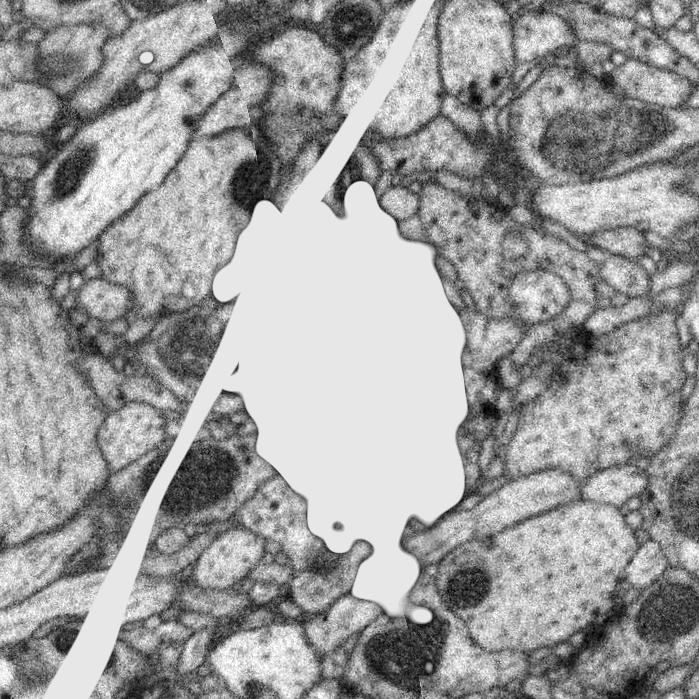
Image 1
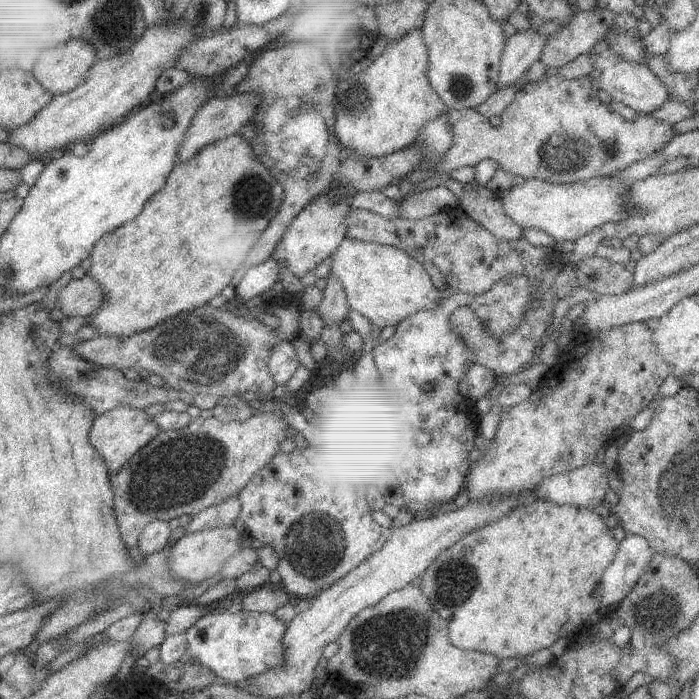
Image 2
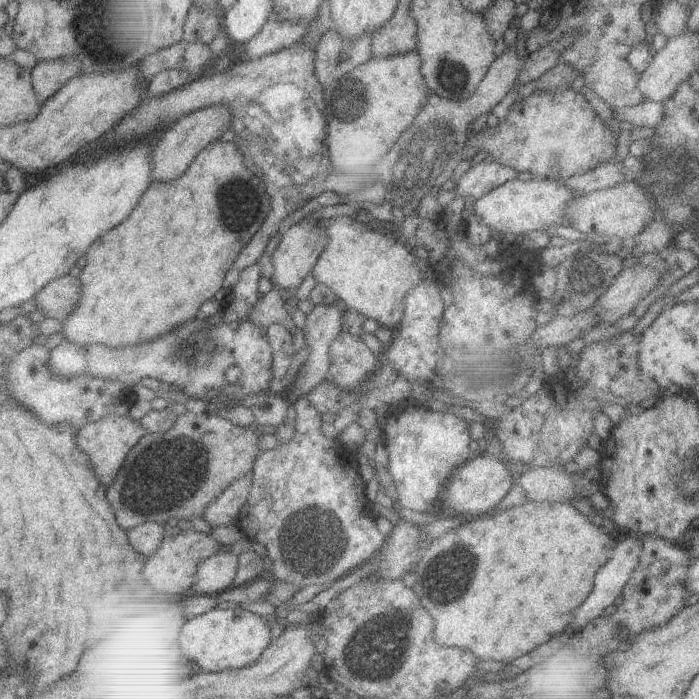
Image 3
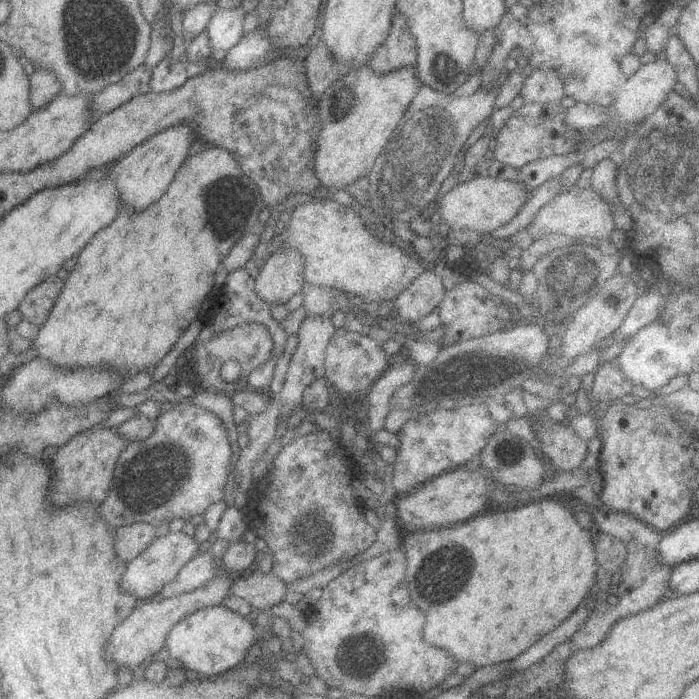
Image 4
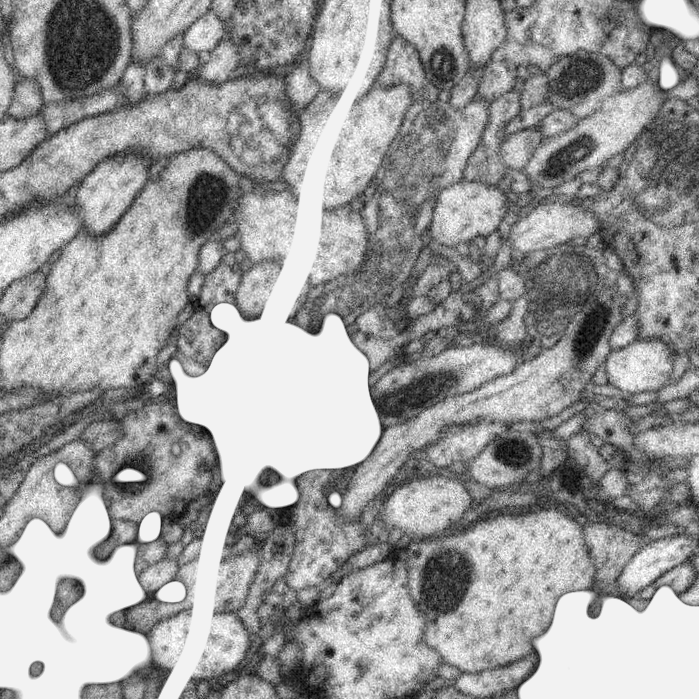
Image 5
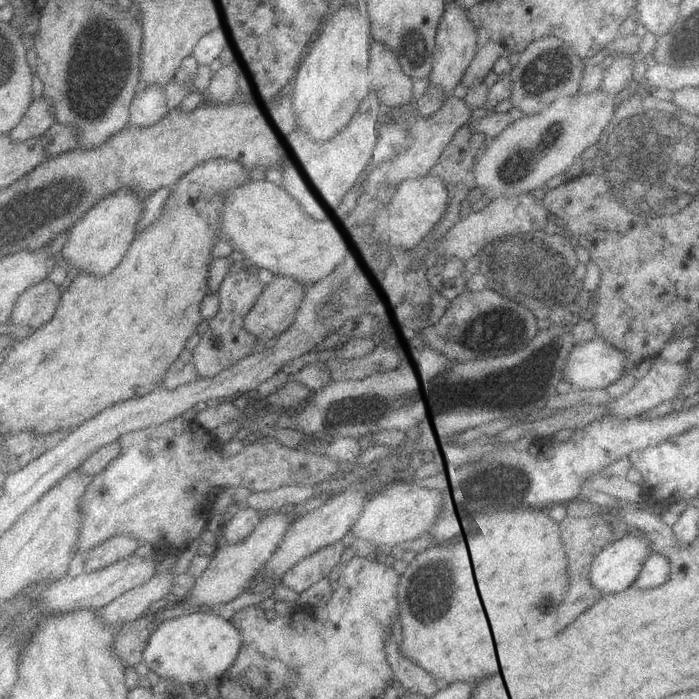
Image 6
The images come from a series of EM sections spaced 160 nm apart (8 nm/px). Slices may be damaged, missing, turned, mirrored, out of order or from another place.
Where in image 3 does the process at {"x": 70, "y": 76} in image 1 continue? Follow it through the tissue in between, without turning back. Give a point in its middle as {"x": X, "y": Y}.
{"x": 50, "y": 76}

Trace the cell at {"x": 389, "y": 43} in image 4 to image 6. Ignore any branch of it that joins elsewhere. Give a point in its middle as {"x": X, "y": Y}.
{"x": 385, "y": 77}

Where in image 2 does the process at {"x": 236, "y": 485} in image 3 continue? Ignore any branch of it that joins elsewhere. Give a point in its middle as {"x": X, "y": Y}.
{"x": 223, "y": 515}

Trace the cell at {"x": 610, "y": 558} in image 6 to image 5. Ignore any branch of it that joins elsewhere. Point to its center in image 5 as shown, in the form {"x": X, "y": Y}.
{"x": 657, "y": 558}

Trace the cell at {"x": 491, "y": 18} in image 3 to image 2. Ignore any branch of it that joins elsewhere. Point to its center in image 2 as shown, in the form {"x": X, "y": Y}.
{"x": 502, "y": 0}

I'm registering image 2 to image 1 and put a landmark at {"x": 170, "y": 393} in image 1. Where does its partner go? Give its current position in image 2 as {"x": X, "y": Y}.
{"x": 174, "y": 388}

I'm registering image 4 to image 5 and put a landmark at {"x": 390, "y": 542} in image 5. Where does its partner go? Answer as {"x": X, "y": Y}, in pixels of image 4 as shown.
{"x": 380, "y": 539}

